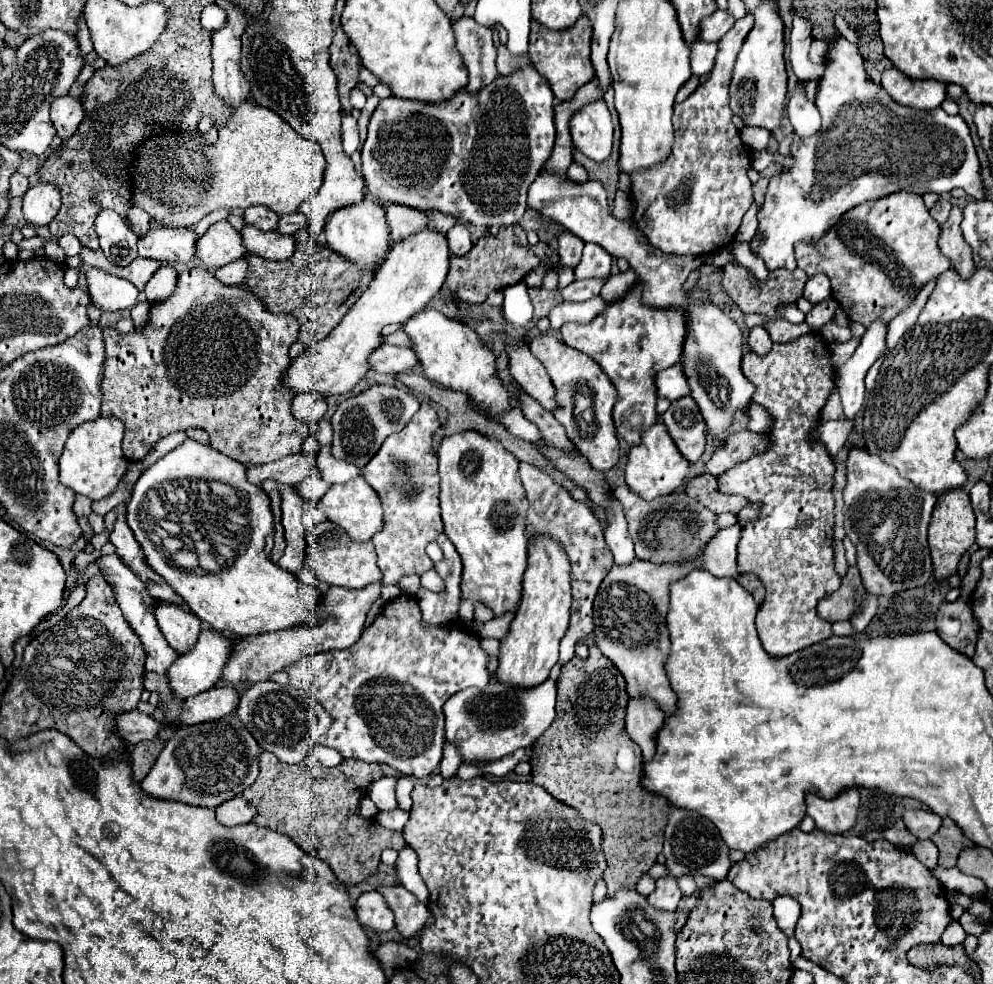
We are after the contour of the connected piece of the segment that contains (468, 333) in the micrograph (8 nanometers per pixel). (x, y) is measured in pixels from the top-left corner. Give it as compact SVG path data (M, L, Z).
M423 310L415 314L403 324L403 330L413 340L413 350L417 352L425 378L445 386L447 390L463 392L467 398L477 398L477 402L495 412L515 406L515 398L509 388L497 378L495 354L487 348L487 344L483 344L475 330L443 316L437 310Z

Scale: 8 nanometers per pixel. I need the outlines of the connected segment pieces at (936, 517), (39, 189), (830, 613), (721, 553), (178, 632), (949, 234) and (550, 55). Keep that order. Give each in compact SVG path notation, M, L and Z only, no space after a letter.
M949 490L937 498L937 506L929 524L929 548L933 558L933 576L937 580L947 580L957 572L957 564L963 554L975 544L975 514L965 490Z
M37 182L23 196L23 216L33 226L49 226L59 214L61 196L57 186Z
M851 566L841 580L839 590L827 594L817 604L817 614L827 622L851 620L853 614L861 612L861 604L867 596L867 590L861 582L857 566Z
M735 524L731 528L719 530L717 536L703 548L701 552L701 568L705 570L719 570L723 576L733 576L735 580L739 578L737 572L737 542L741 538L741 524Z
M159 604L155 608L155 618L165 640L177 654L187 654L193 650L201 632L201 620L193 612L173 604Z
M953 206L949 220L941 226L939 250L951 260L953 270L955 270L961 278L971 278L977 268L975 268L975 264L973 264L969 244L965 244L963 234L961 234L961 228L959 228L961 218L963 218L961 208Z
M581 16L571 28L565 30L549 30L539 22L531 22L531 46L529 60L535 70L549 82L557 100L571 100L573 94L589 80L593 80L595 72L589 60L589 42L591 42L591 22Z

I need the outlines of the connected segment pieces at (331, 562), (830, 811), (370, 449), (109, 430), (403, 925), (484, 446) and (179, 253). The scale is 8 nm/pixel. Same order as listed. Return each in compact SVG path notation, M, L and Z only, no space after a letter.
M319 522L307 530L307 556L305 566L315 572L315 576L329 586L347 586L347 588L363 588L371 582L381 580L381 570L377 568L377 554L373 550L373 542L353 542L341 526L335 522Z
M855 788L839 794L833 800L823 800L807 794L807 816L815 820L815 826L825 834L845 834L857 822L859 792Z
M373 384L371 388L363 390L361 394L347 398L341 402L331 418L333 426L333 442L331 442L331 452L337 460L345 460L349 464L355 464L357 468L363 468L379 450L383 440L389 434L399 432L411 416L419 410L419 400L397 386L389 384Z
M103 416L77 426L69 434L63 454L59 458L59 480L67 488L91 500L101 500L101 498L111 496L127 468L127 458L121 452L123 432L125 432L125 426L121 420L103 418Z
M379 886L379 894L385 896L387 906L395 914L395 928L403 938L411 938L425 922L431 918L427 904L419 902L409 890L403 886Z
M461 432L443 438L439 448L439 474L441 474L441 516L447 538L455 544L463 560L461 576L461 603L459 618L466 622L473 619L473 604L485 602L495 616L515 612L521 602L521 584L527 570L527 538L525 538L525 514L529 500L517 472L519 460L507 452L499 442L485 438L479 432Z
M155 228L139 240L139 256L165 260L165 264L191 262L195 258L197 234L189 228Z

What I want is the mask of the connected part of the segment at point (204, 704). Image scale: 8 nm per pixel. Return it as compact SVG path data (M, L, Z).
M231 686L209 688L209 690L185 700L181 724L191 726L191 724L219 720L227 714L233 714L237 710L237 702L239 702L239 692L235 688L231 688Z

